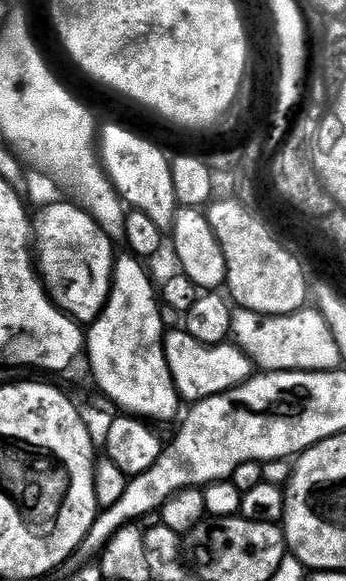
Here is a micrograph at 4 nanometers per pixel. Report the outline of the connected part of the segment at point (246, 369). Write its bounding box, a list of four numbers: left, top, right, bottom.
[165,329,255,404]

